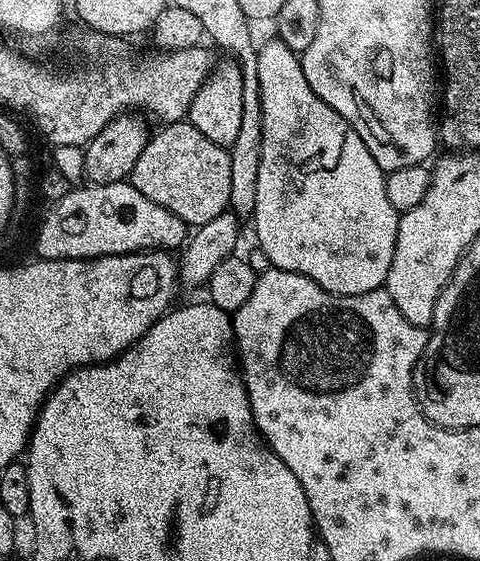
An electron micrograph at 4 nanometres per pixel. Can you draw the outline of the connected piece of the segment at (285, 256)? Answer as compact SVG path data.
M271 39L258 46L256 57L263 142L253 220L255 237L264 255L274 268L305 275L338 297L365 295L365 291L384 288L401 216L385 195L384 169L375 162L355 128L309 87L300 54L289 51L278 39Z

